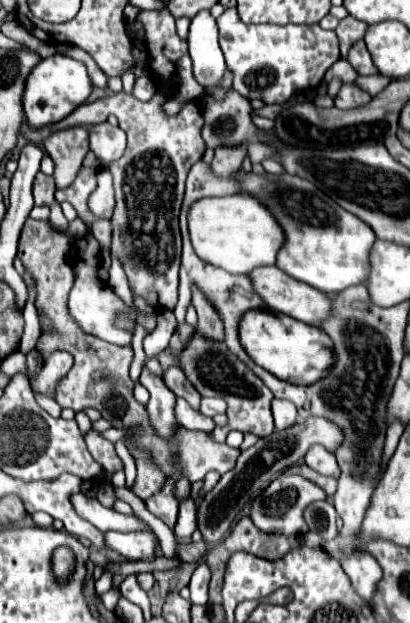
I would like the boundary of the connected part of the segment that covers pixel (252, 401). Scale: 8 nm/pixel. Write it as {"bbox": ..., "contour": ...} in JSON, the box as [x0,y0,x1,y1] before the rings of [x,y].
{"bbox":[180,336,274,438],"contour":[[[194,336],[190,344],[180,352],[180,368],[184,370],[186,378],[194,384],[194,388],[202,396],[218,396],[224,398],[228,404],[228,428],[256,434],[258,438],[264,438],[274,432],[270,402],[272,392],[258,380],[258,376],[252,374],[228,348],[224,342],[208,342],[202,336]]]}

